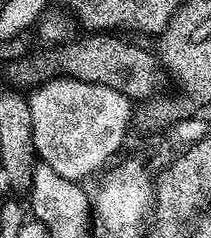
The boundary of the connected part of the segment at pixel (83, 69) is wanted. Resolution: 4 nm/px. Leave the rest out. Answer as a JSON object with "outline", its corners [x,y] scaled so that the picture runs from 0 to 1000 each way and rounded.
{"outline":[[[398,139],[379,168],[284,214],[289,311],[398,349],[502,357],[630,424],[692,424],[758,378],[777,298],[754,244],[716,214],[616,181],[550,139]]]}

